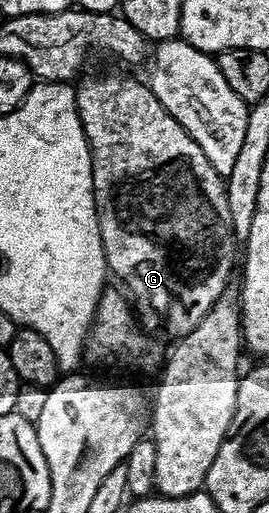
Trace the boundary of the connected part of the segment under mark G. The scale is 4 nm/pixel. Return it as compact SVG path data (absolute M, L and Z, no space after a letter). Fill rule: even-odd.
M101 74L98 78L89 78L82 86L76 87L77 111L79 120L83 124L83 132L87 136L89 151L93 157L93 199L97 205L97 219L99 220L99 236L101 247L105 253L105 264L110 275L113 274L122 282L124 293L131 299L136 313L146 323L158 318L161 326L170 334L173 340L189 334L207 316L207 312L220 300L222 294L230 289L229 277L234 277L235 267L239 262L239 239L233 235L231 224L231 208L227 208L227 192L222 175L211 168L211 160L203 156L203 148L195 144L195 140L174 118L159 104L155 92L149 89L144 81L136 82L133 78L124 78L121 74Z

